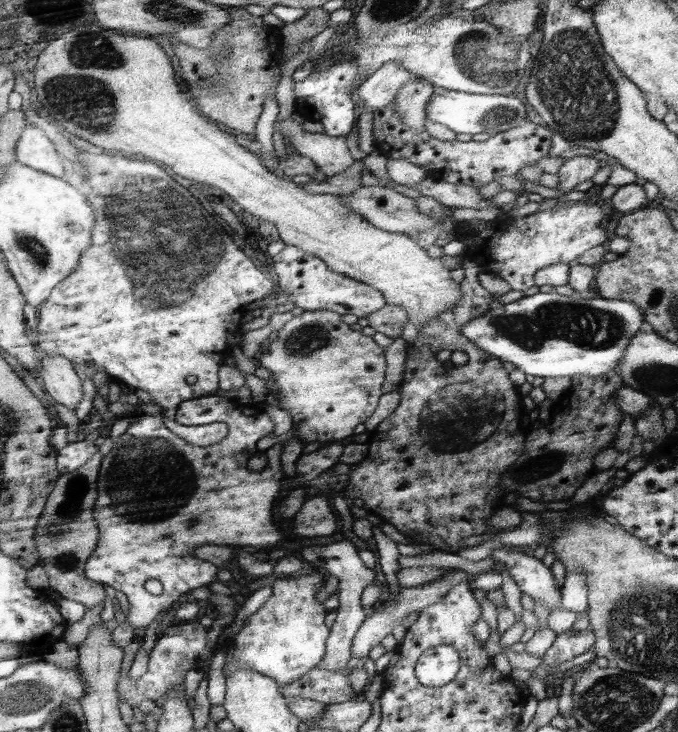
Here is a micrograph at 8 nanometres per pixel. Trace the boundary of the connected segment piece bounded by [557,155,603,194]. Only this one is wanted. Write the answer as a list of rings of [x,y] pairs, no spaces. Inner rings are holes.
[[[574,156],[570,160],[564,160],[558,171],[558,190],[564,194],[573,190],[573,187],[590,180],[601,169],[603,162],[591,158],[591,156]]]

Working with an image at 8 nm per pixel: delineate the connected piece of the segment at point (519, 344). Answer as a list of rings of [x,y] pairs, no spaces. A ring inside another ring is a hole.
[[[578,291],[565,296],[551,292],[541,292],[524,296],[514,302],[492,303],[488,312],[477,316],[463,326],[463,335],[475,342],[481,349],[497,356],[501,361],[512,362],[530,376],[544,379],[574,378],[582,375],[588,378],[606,376],[610,371],[619,369],[623,353],[640,326],[644,324],[644,311],[639,305],[627,300],[610,300],[608,297],[582,298]]]

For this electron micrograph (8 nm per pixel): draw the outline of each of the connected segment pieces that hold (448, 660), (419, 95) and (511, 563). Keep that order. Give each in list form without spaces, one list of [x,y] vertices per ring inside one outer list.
[[[442,644],[426,649],[417,661],[415,675],[428,686],[444,686],[456,678],[462,654],[454,646]]]
[[[417,77],[417,80],[409,80],[400,87],[399,95],[392,104],[396,104],[396,112],[399,112],[400,120],[414,132],[426,132],[425,107],[437,88],[428,80]]]
[[[511,548],[508,551],[504,549],[495,549],[490,556],[494,557],[495,562],[502,561],[505,564],[507,568],[506,572],[514,578],[518,587],[522,590],[522,593],[534,599],[534,603],[544,603],[544,605],[550,609],[550,612],[554,612],[560,608],[563,599],[562,590],[558,588],[551,568],[544,565],[542,560],[526,555],[526,553],[521,553],[515,550],[515,548]]]

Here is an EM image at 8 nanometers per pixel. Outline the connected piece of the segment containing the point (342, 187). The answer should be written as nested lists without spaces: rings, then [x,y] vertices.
[[[362,160],[356,161],[352,168],[348,168],[346,172],[340,172],[339,175],[326,178],[324,182],[312,182],[301,184],[305,191],[312,194],[352,194],[362,186],[361,176],[364,170]]]

